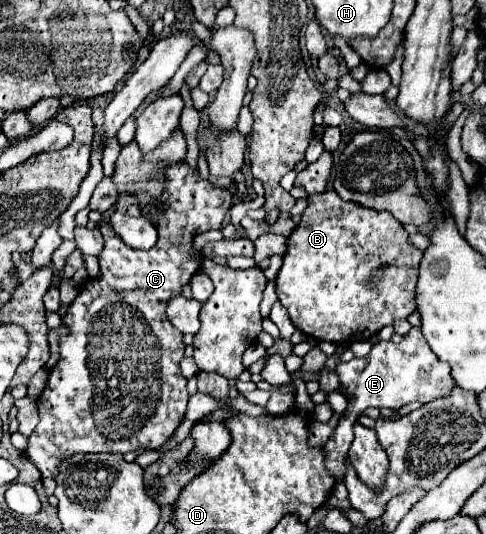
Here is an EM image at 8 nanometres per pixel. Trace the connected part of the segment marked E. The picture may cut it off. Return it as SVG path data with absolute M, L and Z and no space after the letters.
M412 328L400 344L394 342L376 342L368 356L352 358L350 362L342 362L336 368L340 384L348 390L348 408L346 414L336 424L332 436L324 444L326 450L326 468L340 480L344 476L344 458L346 458L346 440L352 440L354 424L358 416L366 408L390 408L400 410L410 402L432 402L436 398L444 398L456 386L450 366L432 354L428 342L424 342L424 334L420 328Z

